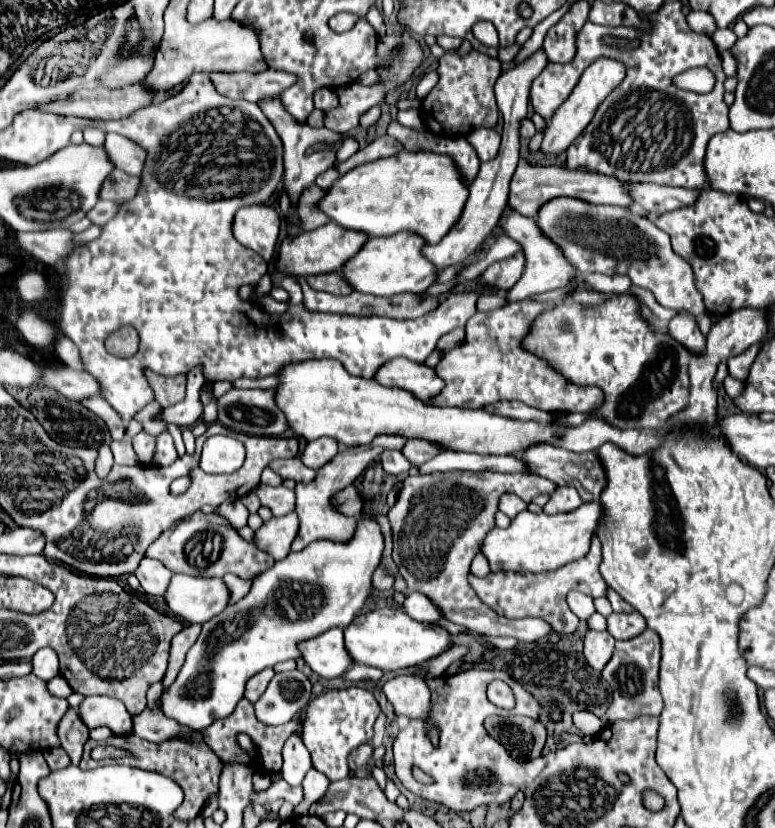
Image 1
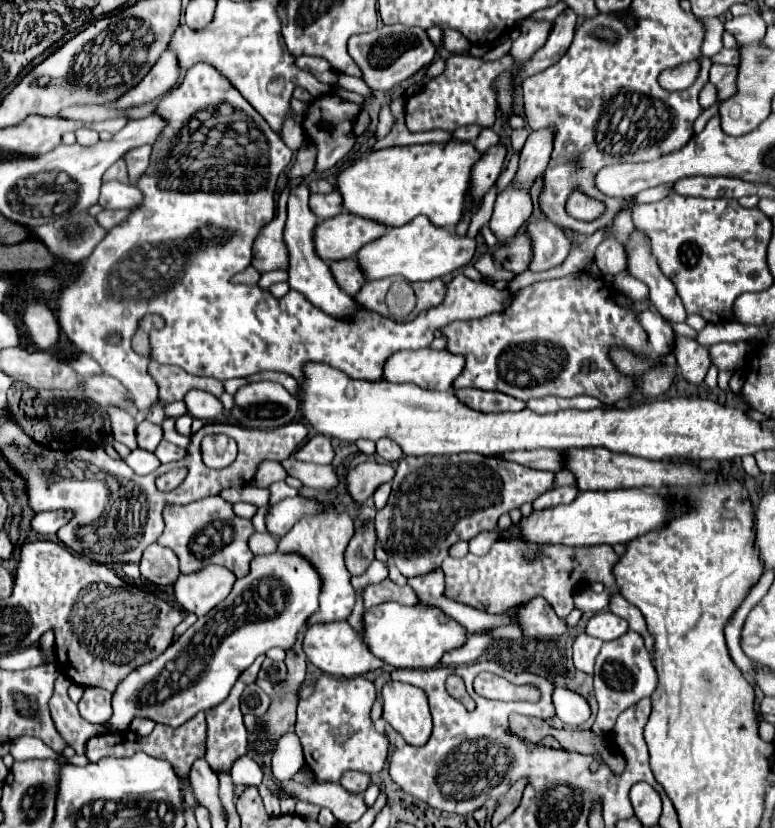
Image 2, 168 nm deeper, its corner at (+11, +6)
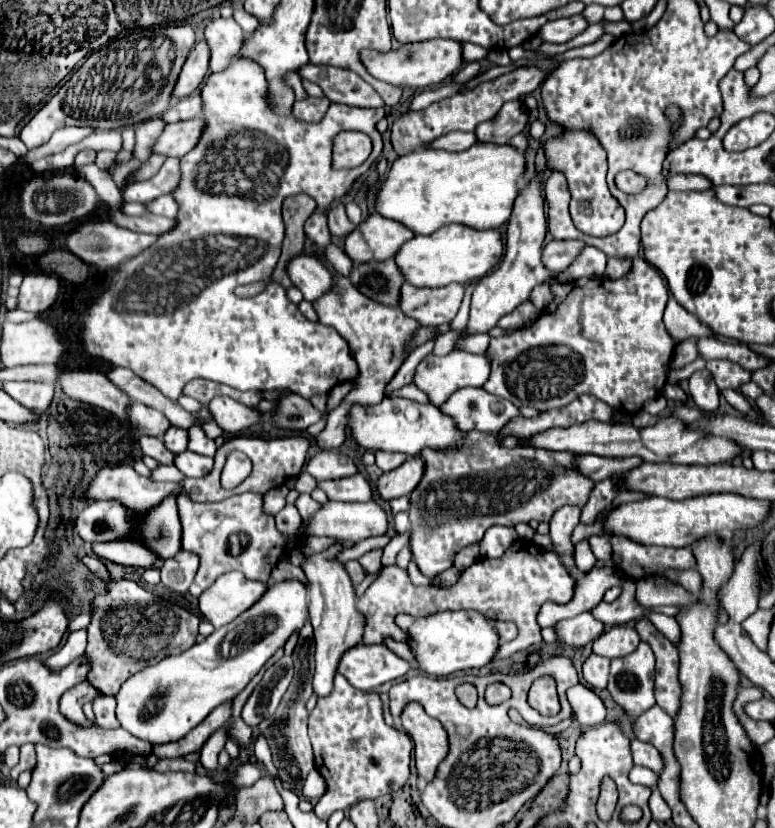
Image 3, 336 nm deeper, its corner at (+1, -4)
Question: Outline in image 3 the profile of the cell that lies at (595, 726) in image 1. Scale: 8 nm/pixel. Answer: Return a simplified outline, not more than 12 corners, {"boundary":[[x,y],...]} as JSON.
{"boundary":[[584,684],[568,690],[574,720],[586,728],[606,720],[602,700]]}

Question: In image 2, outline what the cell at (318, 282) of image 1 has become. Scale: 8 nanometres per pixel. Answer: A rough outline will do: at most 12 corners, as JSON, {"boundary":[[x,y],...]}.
{"boundary":[[356,258],[332,262],[336,282],[356,296],[368,282]]}

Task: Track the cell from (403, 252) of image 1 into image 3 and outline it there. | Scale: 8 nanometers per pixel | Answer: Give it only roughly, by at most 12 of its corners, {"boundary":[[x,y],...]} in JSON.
{"boundary":[[462,224],[414,236],[394,260],[404,282],[442,288],[486,276],[498,230]]}

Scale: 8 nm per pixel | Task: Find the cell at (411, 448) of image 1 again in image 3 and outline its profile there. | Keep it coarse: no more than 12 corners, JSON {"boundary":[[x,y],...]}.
{"boundary":[[376,452],[376,464],[384,472],[402,466],[402,452]]}

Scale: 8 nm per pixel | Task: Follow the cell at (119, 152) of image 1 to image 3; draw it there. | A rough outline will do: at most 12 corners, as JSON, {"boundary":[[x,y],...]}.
{"boundary":[[178,158],[148,180],[128,184],[124,202],[150,202],[180,180]]}

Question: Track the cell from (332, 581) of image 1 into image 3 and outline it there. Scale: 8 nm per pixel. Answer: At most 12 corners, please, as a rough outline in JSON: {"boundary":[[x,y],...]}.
{"boundary":[[308,586],[126,680],[124,730],[174,742],[232,700],[308,622]]}

